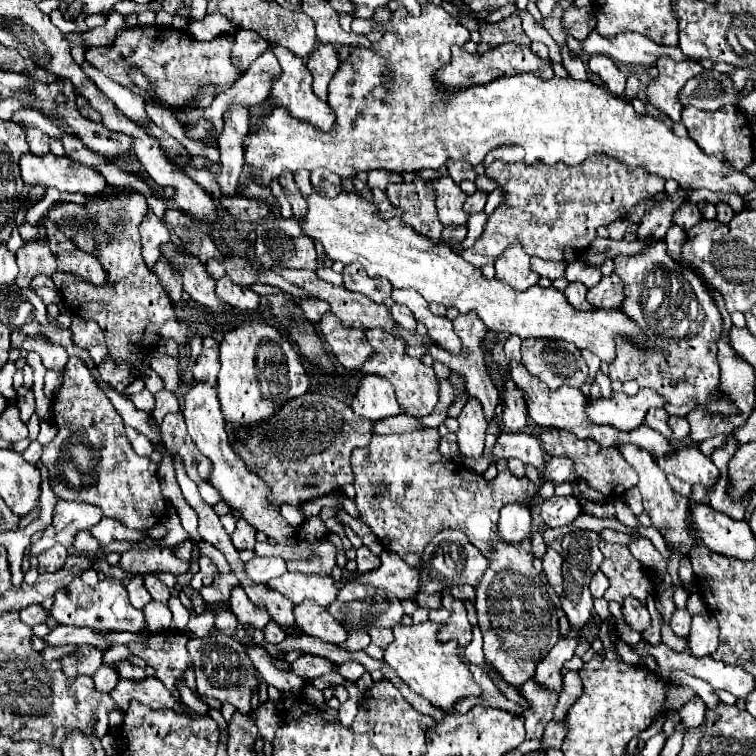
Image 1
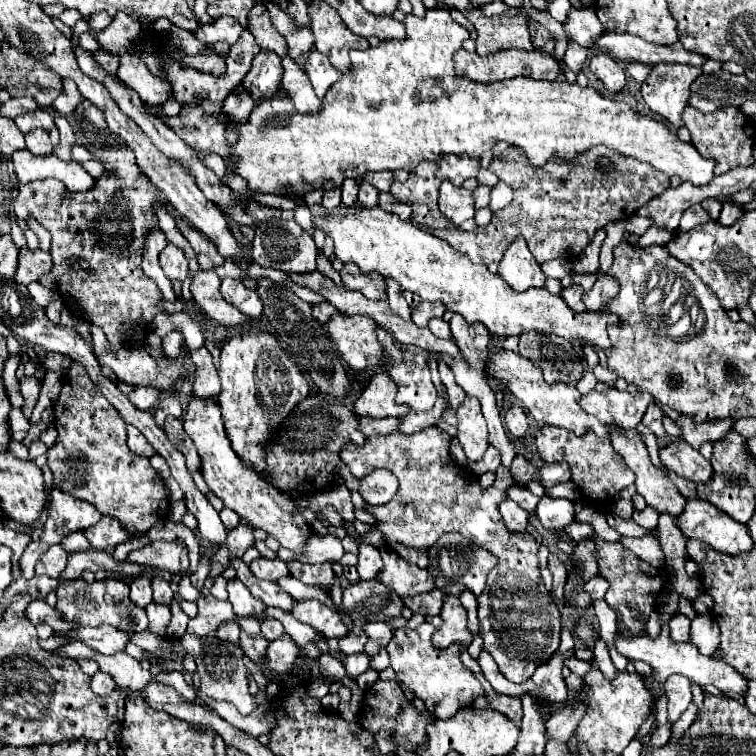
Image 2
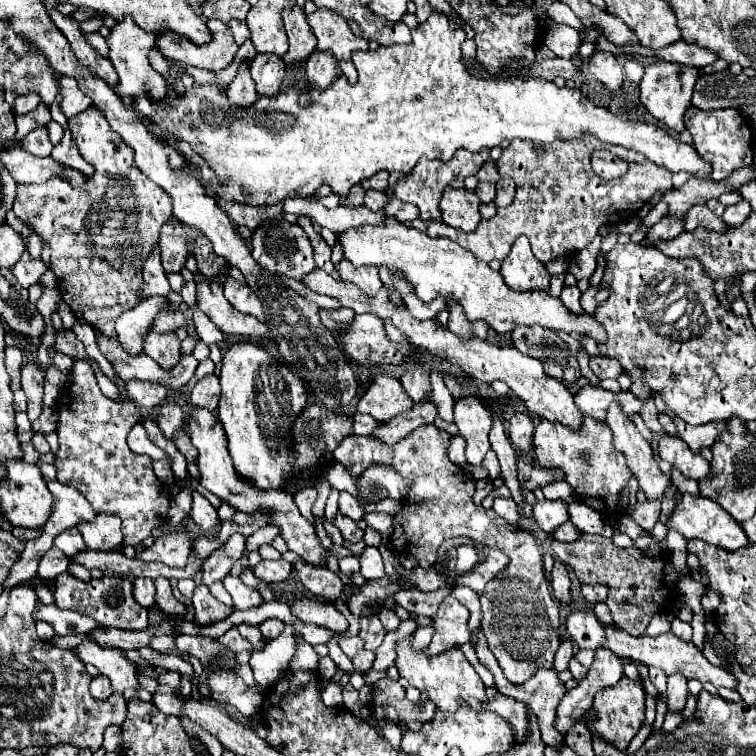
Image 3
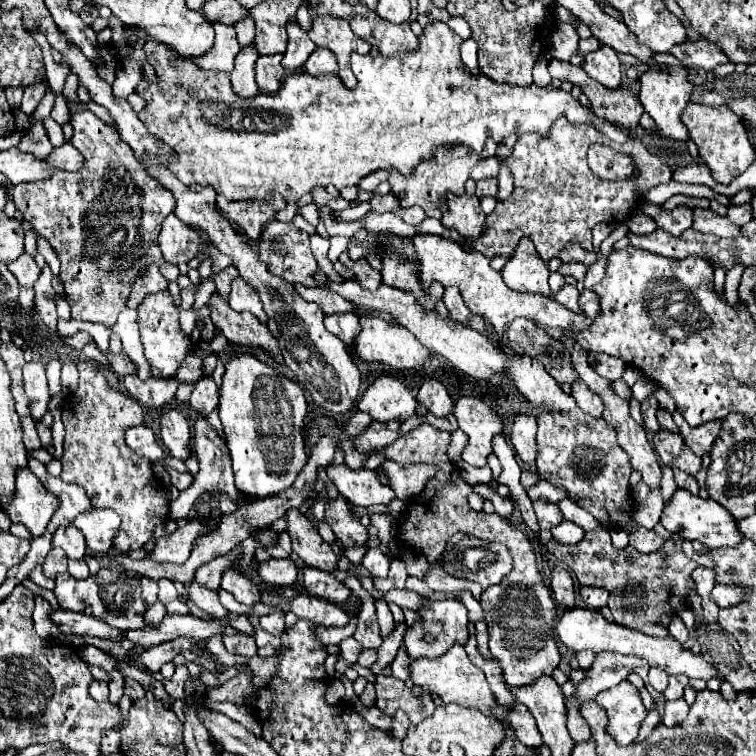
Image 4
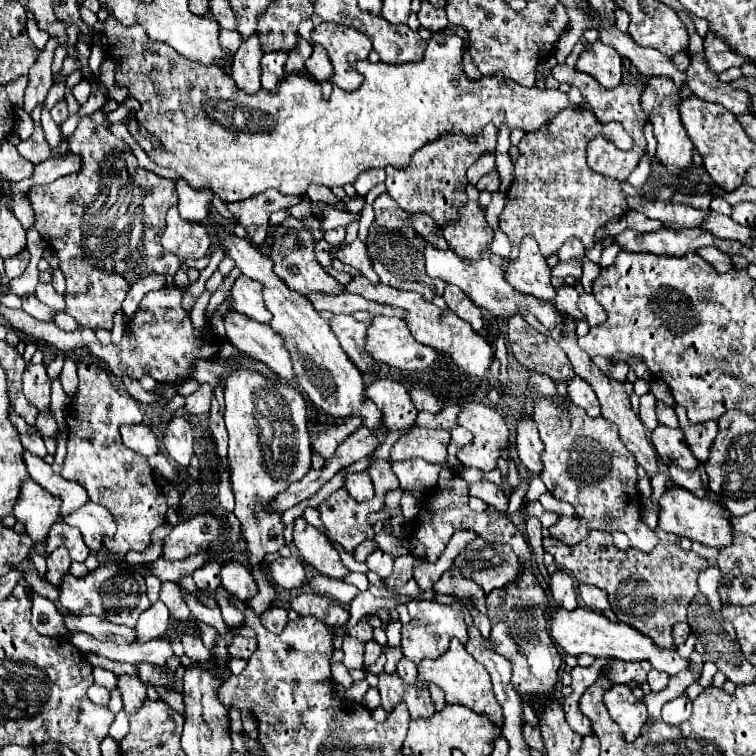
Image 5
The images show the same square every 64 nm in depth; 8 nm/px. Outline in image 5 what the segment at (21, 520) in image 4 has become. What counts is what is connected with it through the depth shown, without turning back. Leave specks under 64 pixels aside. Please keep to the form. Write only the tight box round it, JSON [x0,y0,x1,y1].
[14,478,60,542]

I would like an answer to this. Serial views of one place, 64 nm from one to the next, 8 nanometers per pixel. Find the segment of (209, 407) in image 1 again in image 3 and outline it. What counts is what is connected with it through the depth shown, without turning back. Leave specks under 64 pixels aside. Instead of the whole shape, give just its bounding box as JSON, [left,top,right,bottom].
[188,406,324,564]

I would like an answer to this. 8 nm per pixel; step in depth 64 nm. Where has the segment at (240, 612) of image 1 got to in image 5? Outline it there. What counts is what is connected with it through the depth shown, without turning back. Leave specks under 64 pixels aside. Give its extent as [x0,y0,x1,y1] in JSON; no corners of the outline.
[222,562,258,602]

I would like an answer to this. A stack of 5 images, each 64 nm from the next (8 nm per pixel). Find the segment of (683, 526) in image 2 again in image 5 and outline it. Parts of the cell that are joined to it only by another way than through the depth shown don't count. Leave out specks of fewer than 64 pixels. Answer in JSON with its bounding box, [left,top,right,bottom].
[658,488,732,548]

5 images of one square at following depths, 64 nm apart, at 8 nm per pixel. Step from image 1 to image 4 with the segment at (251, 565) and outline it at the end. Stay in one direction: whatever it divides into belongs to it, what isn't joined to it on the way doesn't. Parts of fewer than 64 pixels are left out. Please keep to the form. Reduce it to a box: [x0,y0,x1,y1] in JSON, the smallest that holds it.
[258,558,298,586]

